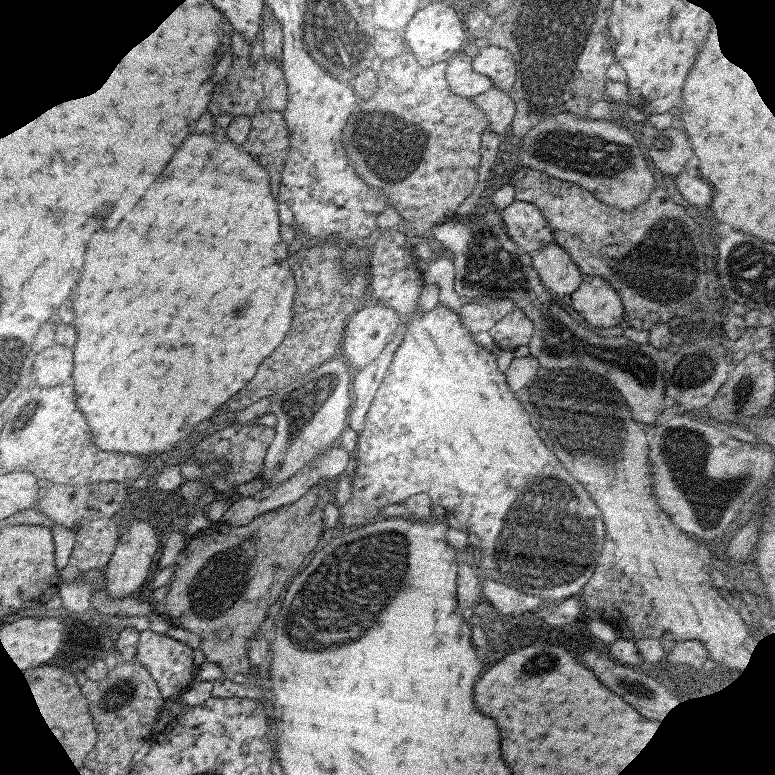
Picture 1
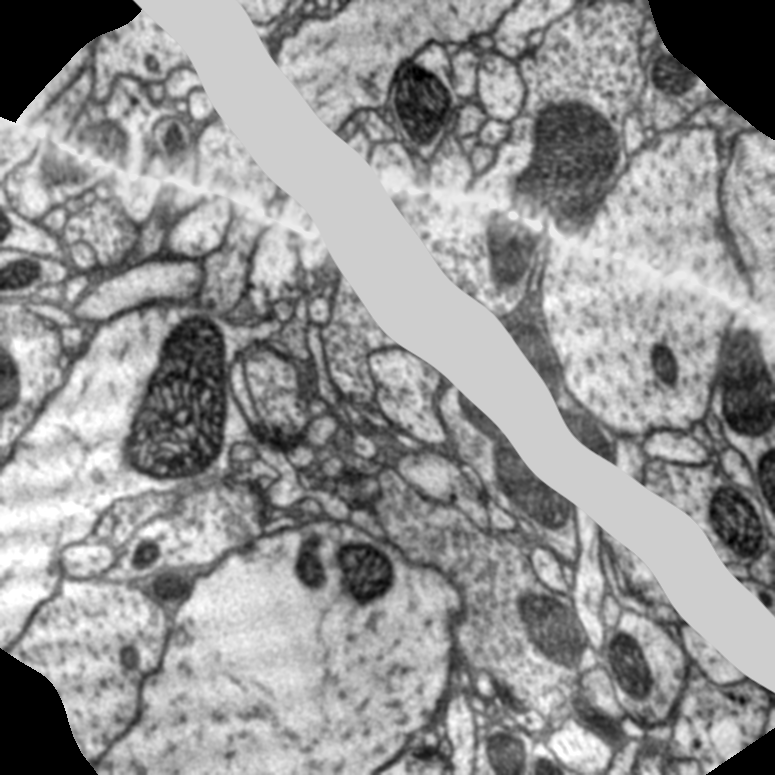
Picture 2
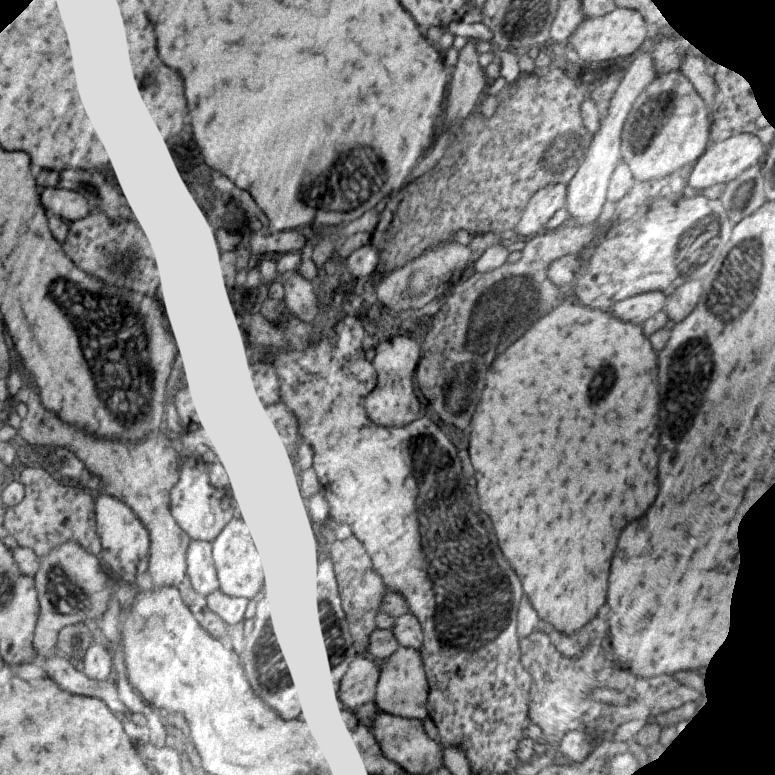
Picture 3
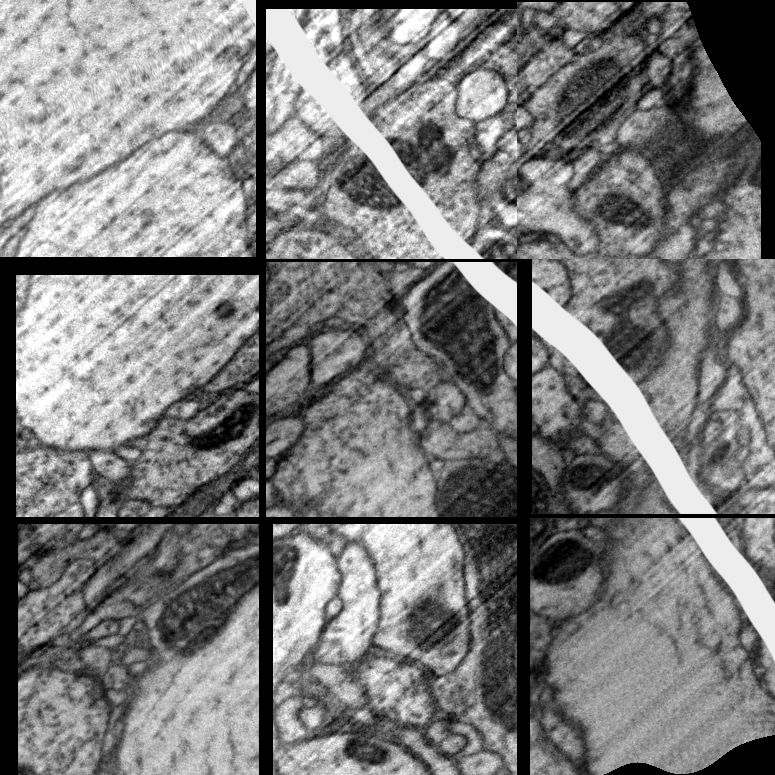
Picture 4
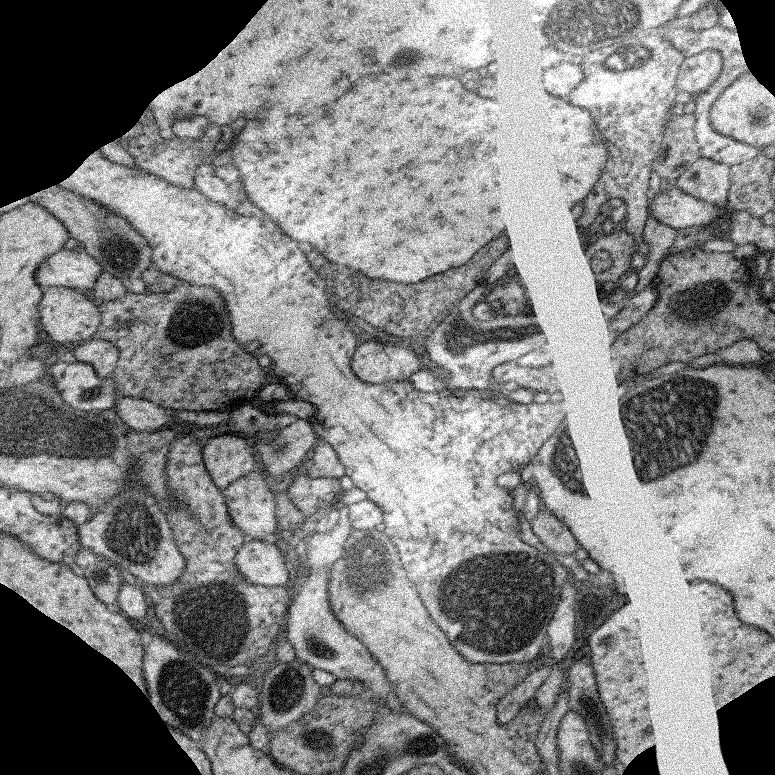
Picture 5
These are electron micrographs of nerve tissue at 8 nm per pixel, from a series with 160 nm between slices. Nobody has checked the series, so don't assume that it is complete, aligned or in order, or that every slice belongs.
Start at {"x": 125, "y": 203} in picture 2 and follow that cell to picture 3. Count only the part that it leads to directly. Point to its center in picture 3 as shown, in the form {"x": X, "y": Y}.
{"x": 73, "y": 584}

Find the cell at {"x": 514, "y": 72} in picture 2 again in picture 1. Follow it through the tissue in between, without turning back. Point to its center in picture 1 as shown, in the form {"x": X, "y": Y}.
{"x": 396, "y": 2}

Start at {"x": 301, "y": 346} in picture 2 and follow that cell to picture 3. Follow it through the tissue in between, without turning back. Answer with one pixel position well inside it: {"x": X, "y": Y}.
{"x": 279, "y": 421}

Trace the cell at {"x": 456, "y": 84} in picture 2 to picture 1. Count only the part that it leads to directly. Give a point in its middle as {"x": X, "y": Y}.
{"x": 461, "y": 79}

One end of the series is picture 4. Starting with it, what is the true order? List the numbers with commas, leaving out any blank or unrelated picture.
4, 1, 5, 3, 2

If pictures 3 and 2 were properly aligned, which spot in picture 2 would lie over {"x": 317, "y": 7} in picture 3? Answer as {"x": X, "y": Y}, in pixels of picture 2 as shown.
{"x": 282, "y": 757}

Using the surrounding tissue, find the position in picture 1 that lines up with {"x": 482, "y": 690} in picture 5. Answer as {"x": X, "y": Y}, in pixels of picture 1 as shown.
{"x": 631, "y": 555}

